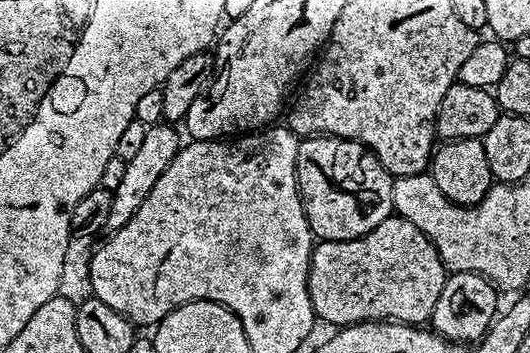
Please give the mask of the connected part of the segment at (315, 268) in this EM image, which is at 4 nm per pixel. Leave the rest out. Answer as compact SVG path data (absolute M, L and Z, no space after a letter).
M398 215L387 216L374 230L353 240L320 240L313 247L310 266L308 267L308 289L310 302L316 311L317 321L332 326L361 324L367 320L390 320L397 325L423 325L431 321L434 305L442 294L442 286L446 279L446 269L438 250L414 226L414 222L406 222L406 218Z

